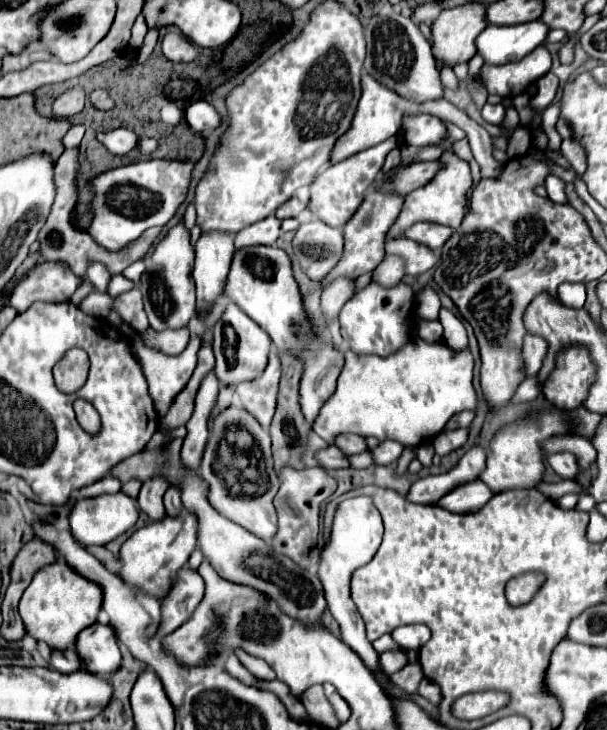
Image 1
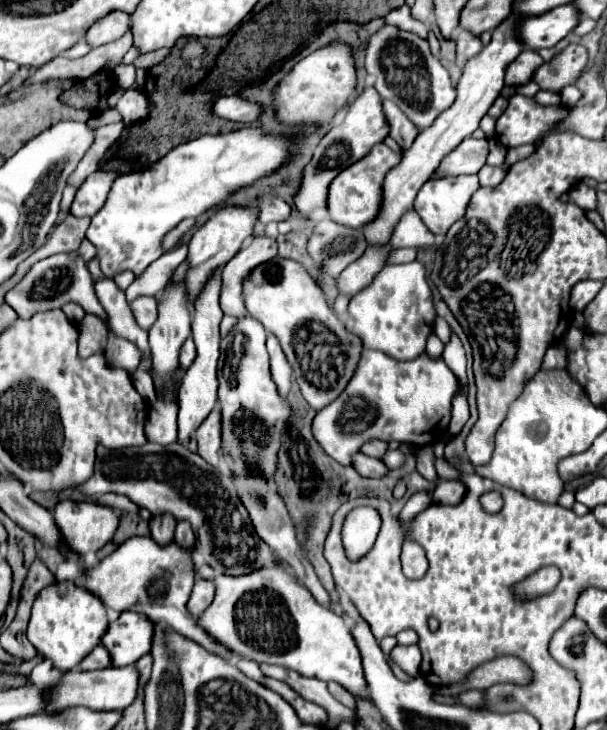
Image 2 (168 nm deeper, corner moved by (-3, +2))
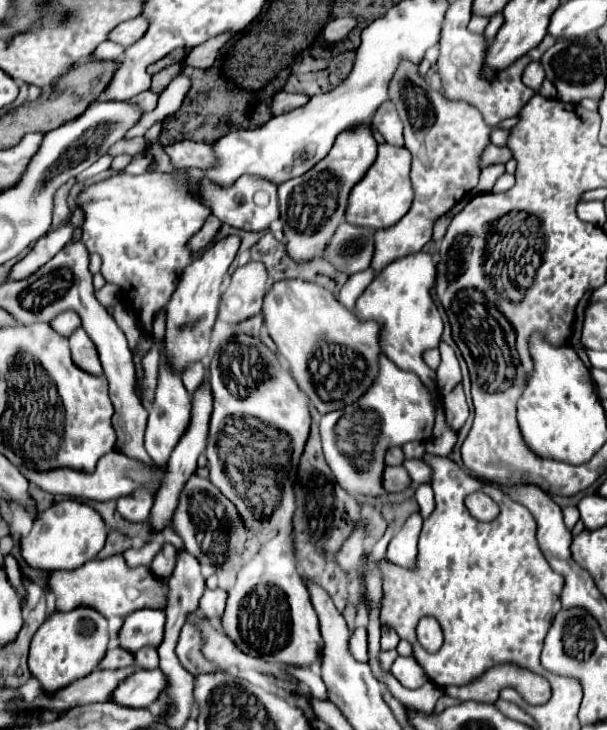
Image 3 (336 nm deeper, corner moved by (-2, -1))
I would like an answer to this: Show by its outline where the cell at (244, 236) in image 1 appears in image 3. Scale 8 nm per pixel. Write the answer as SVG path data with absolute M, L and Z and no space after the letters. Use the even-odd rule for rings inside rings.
M247 263L239 267L219 305L219 319L229 325L261 313L263 297L267 293L267 269L261 263Z

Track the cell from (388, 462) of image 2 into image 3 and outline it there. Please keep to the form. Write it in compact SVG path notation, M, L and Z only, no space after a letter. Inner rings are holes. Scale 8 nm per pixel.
M407 459L407 461L403 463L403 467L409 471L411 481L413 481L415 485L431 483L431 467L425 463L425 459Z

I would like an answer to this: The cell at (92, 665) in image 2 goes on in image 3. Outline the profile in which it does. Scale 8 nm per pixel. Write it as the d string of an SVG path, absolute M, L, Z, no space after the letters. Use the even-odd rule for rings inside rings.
M115 647L115 649L107 651L107 655L99 663L99 667L101 669L121 669L121 667L133 665L133 661L135 661L133 653L127 653L127 649L123 649L123 647Z

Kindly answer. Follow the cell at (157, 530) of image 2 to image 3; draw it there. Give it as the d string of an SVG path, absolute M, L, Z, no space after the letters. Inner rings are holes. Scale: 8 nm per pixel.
M165 543L163 545L163 549L161 549L161 553L155 557L155 561L151 563L151 569L153 569L153 573L155 573L155 577L171 577L171 573L173 573L173 569L175 569L175 547L173 545L169 545L169 543Z

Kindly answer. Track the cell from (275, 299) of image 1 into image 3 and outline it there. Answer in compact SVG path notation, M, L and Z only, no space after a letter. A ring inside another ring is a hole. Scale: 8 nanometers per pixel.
M301 279L279 281L265 295L263 315L279 355L287 359L295 381L321 415L359 401L373 385L379 373L381 325L361 321L331 291Z

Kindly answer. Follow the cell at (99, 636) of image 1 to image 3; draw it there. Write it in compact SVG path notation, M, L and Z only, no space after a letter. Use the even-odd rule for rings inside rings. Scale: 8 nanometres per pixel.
M139 609L127 617L119 633L119 643L123 649L135 653L143 645L159 645L163 641L163 609Z

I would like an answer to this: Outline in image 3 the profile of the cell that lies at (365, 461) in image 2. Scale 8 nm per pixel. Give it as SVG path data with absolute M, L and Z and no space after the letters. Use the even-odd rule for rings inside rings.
M387 467L383 473L383 487L389 493L401 493L411 485L411 477L405 467Z

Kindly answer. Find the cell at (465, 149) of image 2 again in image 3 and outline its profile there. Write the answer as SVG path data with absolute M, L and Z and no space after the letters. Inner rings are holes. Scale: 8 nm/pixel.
M489 145L481 157L481 167L485 165L493 165L493 163L507 163L513 157L511 149L507 147L497 147L497 145Z

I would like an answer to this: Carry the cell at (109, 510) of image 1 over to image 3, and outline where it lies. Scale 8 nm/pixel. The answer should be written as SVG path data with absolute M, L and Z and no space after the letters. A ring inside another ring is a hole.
M61 501L47 511L39 513L29 535L21 537L19 551L25 563L33 569L43 571L71 571L79 565L91 561L105 545L107 525L101 515L85 503L79 501Z

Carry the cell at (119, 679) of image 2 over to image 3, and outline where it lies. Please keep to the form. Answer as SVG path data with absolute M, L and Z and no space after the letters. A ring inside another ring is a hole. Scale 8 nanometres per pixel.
M137 671L113 691L113 701L127 707L149 707L159 699L165 687L167 677L163 677L163 671Z

